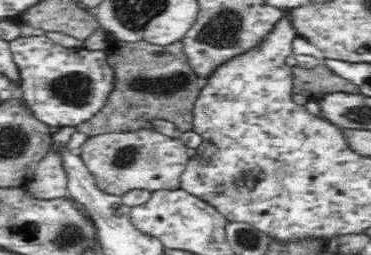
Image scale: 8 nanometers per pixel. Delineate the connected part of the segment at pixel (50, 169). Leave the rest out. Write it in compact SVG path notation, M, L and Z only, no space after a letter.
M70 126L58 127L53 131L52 146L36 166L35 178L26 184L33 197L52 199L67 196L68 178L66 167L63 166L63 153L75 132L77 128Z

